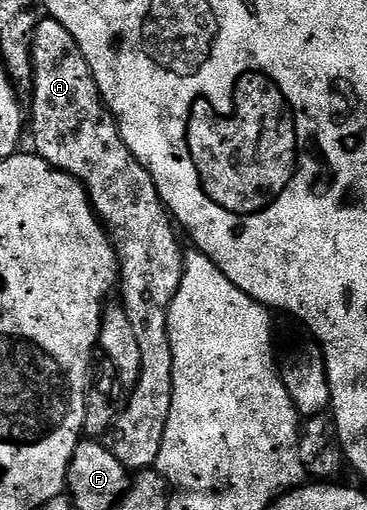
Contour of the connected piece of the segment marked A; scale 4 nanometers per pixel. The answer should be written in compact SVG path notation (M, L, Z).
M49 18L39 19L34 31L32 60L34 105L28 108L28 128L34 131L33 151L43 156L53 168L67 172L86 187L90 204L118 256L122 292L120 303L132 321L132 331L136 333L140 345L140 378L108 433L108 447L116 462L128 470L150 470L158 463L160 442L164 442L164 426L168 426L168 414L172 410L172 346L168 338L168 310L172 306L172 298L176 298L176 290L180 290L180 278L184 274L184 248L178 245L179 233L175 221L166 211L150 172L128 150L117 120L103 102L96 78L92 78L92 70L84 54L80 54L76 38L72 38L72 34L68 34L60 22Z

